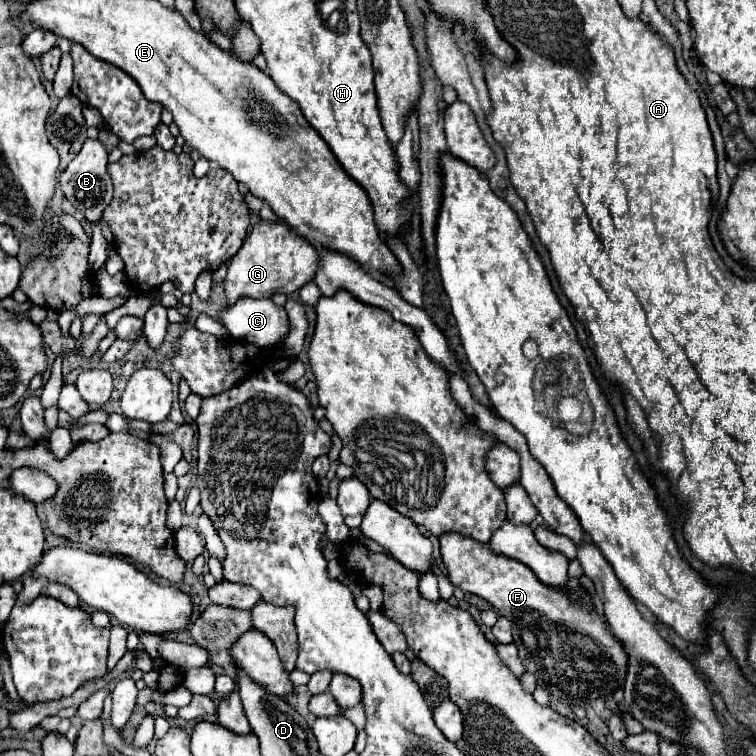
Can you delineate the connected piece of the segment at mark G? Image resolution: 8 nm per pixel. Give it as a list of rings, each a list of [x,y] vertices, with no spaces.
[[[261,219],[257,225],[253,225],[241,249],[229,261],[229,269],[225,277],[227,303],[233,303],[237,301],[237,297],[243,297],[243,295],[253,299],[271,297],[273,293],[291,295],[297,289],[301,289],[305,283],[313,281],[319,265],[321,265],[319,251],[307,241],[303,241],[301,237],[297,237],[289,229],[289,225],[281,221]]]

